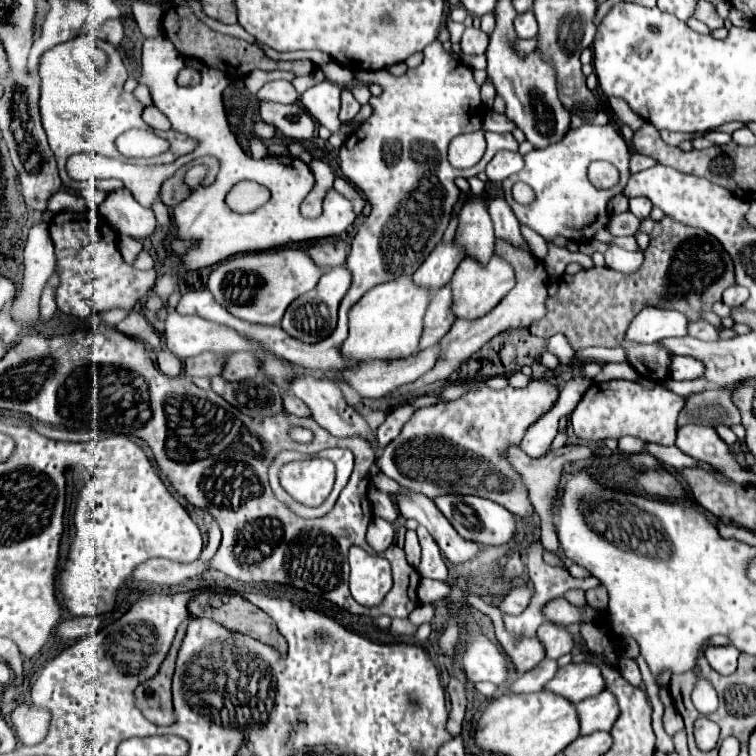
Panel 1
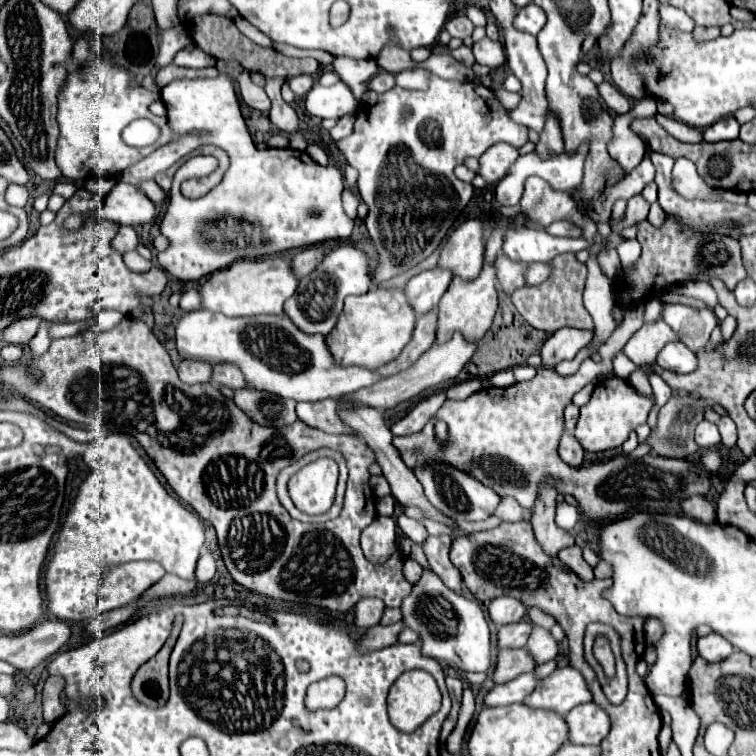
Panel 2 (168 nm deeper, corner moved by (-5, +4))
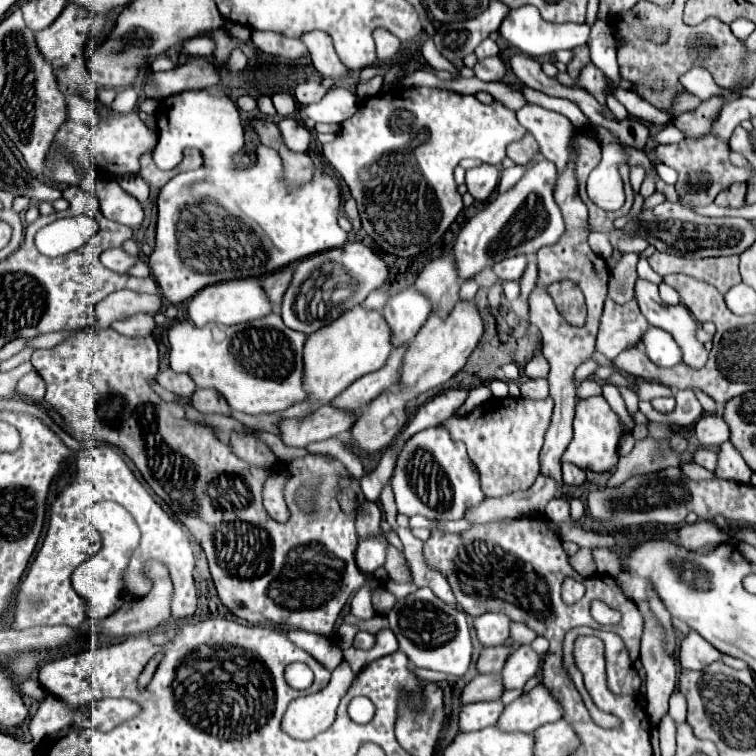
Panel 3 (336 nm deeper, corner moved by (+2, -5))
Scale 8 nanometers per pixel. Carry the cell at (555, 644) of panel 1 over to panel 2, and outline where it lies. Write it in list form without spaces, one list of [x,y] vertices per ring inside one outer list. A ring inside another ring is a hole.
[[[534,626],[526,646],[528,646],[530,654],[536,658],[538,664],[544,664],[544,662],[556,658],[556,654],[558,654],[558,642],[550,634],[550,630],[544,630],[544,628],[538,628],[538,626]]]

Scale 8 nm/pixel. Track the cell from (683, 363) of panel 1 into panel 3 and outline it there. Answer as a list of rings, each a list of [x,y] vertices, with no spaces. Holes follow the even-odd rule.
[[[649,327],[641,335],[641,343],[647,351],[647,357],[659,367],[673,367],[681,363],[681,349],[667,331],[659,327]]]

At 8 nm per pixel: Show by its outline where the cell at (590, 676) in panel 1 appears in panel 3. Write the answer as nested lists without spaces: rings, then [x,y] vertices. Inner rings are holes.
[[[537,685],[509,703],[495,727],[505,733],[533,733],[537,727],[557,719],[561,719],[561,705],[553,699],[553,695],[549,695],[549,691],[545,691],[545,687]]]

